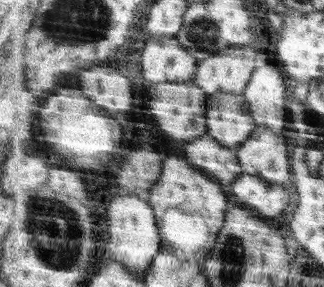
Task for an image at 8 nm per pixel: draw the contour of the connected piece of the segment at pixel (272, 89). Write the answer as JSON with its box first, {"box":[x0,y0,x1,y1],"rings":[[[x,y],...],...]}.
{"box":[245,66,287,133],"rings":[[[277,66],[258,68],[245,92],[259,127],[281,133],[287,126],[287,86]]]}

